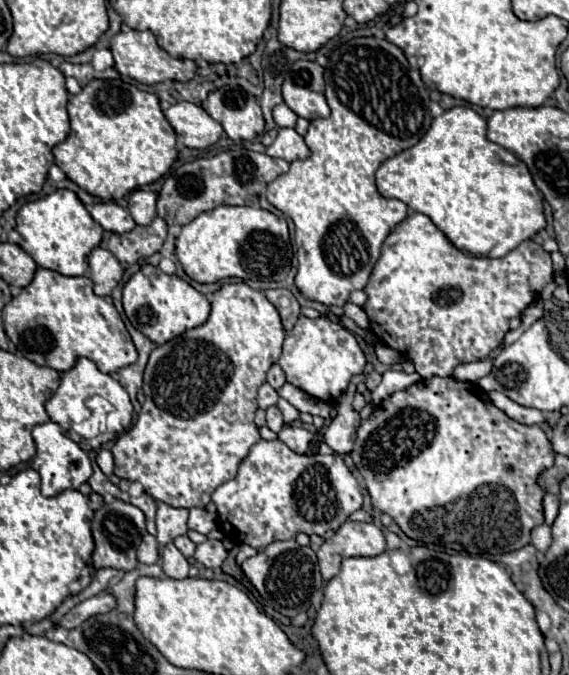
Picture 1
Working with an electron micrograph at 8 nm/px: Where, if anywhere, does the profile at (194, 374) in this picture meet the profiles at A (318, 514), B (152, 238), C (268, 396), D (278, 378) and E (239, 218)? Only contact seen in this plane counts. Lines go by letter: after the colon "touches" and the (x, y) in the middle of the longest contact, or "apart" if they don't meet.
A: touches (237, 469)
B: apart
C: touches (256, 394)
D: touches (268, 369)
E: touches (235, 280)

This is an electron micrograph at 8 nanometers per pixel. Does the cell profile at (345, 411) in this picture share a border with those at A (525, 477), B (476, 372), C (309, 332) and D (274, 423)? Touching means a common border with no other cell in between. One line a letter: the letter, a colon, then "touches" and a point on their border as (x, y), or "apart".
A: touches (355, 437)
B: apart
C: touches (339, 396)
D: apart

